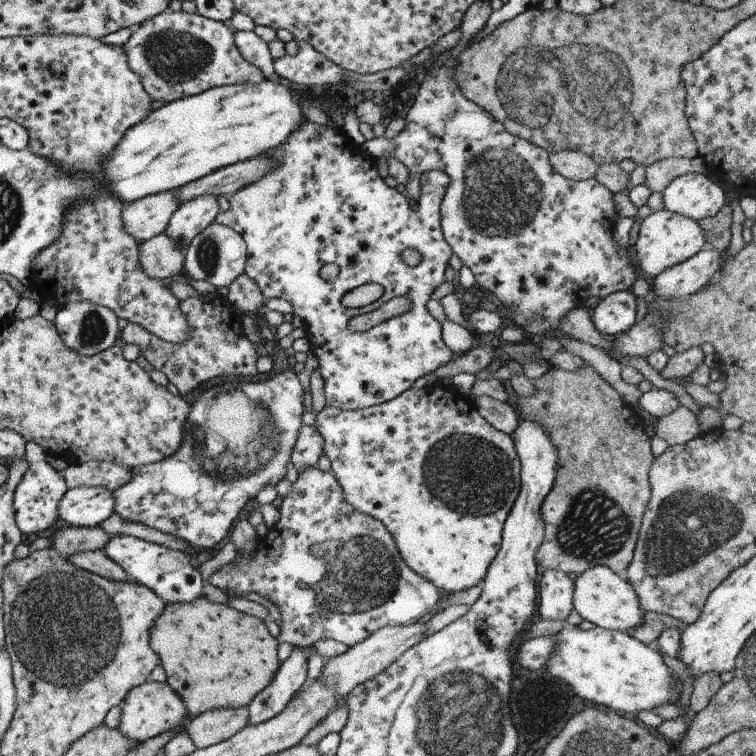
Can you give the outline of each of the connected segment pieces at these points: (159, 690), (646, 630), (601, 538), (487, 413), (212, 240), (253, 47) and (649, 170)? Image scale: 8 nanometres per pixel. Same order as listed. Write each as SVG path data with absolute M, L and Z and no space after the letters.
M148 680L142 686L137 686L134 690L130 690L130 694L128 694L124 701L124 706L122 706L119 730L122 730L122 734L130 738L130 740L144 742L145 740L156 738L160 734L166 734L166 732L185 727L185 723L189 722L186 714L188 714L186 704L170 688L167 681Z
M644 611L644 622L636 628L630 628L628 634L640 640L642 644L649 646L655 646L656 641L660 638L660 634L666 630L666 628L678 628L682 631L686 628L687 624L680 622L680 620L674 620L671 616L657 613L654 611Z
M588 363L574 372L551 366L546 374L532 382L536 394L521 396L518 400L521 418L542 424L558 450L558 474L552 490L540 506L546 526L544 540L534 556L536 564L546 570L562 570L568 574L582 574L588 568L602 565L626 579L626 569L632 560L651 495L648 472L654 456L650 449L651 438L644 430L645 423Z
M486 394L476 397L474 403L478 412L494 428L509 435L514 434L514 430L518 428L519 419L517 412L510 404Z
M213 221L185 248L185 278L204 280L220 286L230 286L240 274L245 272L247 246L244 238L233 228Z
M236 31L234 34L234 42L238 52L254 66L257 66L268 78L270 82L278 84L282 78L272 78L274 74L273 59L268 49L268 43L264 42L260 36L256 36L254 31Z
M702 157L666 158L646 167L646 180L643 182L652 193L662 192L678 176L688 172L710 173Z

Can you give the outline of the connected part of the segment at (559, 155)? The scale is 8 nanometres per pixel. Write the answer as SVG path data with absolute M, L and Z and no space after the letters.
M580 151L556 152L556 154L549 154L548 158L558 174L575 181L595 178L598 172L599 165Z

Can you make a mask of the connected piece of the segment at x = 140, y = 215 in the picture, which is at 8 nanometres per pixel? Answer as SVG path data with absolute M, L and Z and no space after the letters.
M176 191L158 192L126 205L122 210L124 230L143 243L166 232L172 214L182 202L176 198Z

